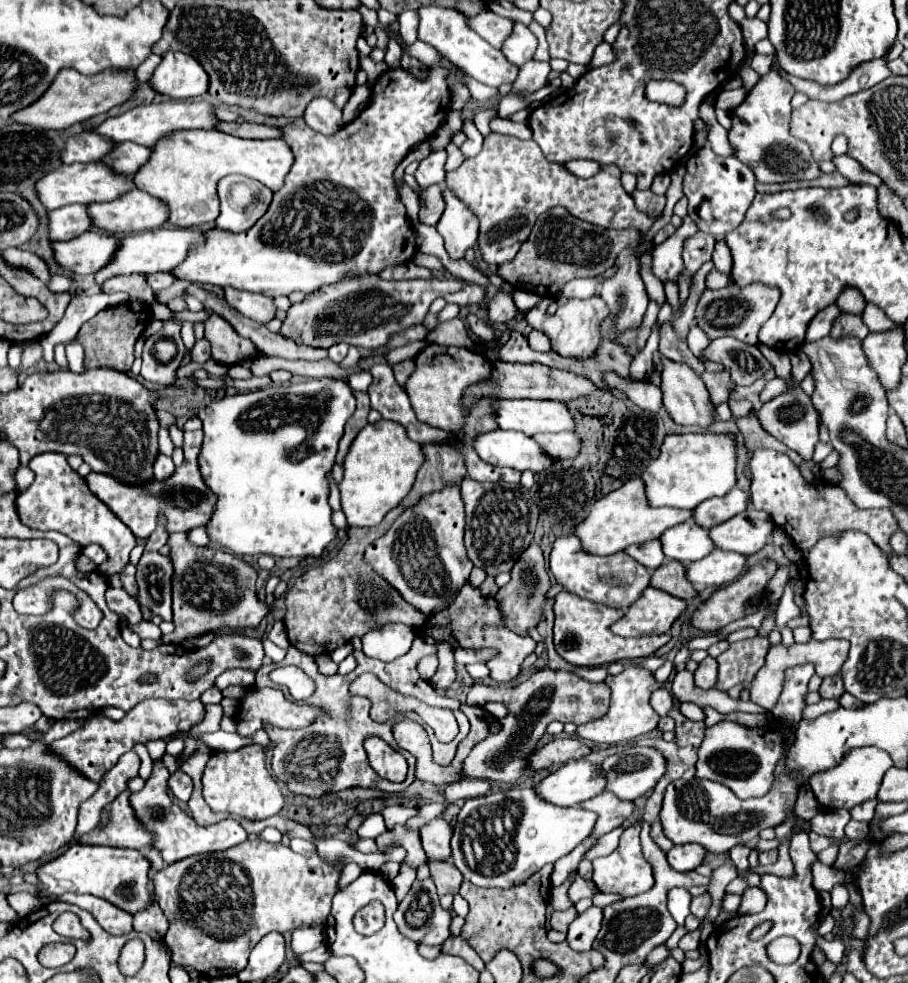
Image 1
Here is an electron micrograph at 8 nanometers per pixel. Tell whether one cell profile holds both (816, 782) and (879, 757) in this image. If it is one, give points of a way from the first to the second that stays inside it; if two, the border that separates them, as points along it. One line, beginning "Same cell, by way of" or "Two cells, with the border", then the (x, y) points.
Same cell, by way of (816, 781)

